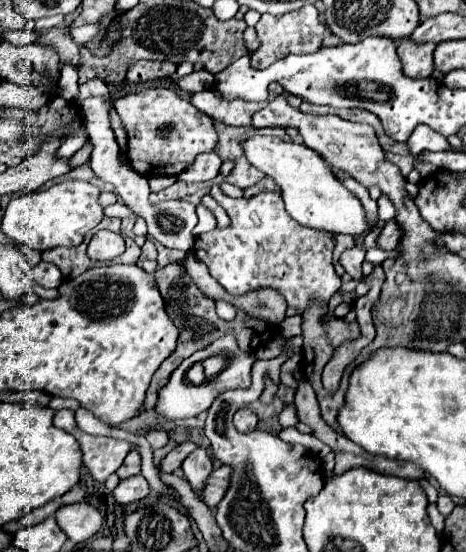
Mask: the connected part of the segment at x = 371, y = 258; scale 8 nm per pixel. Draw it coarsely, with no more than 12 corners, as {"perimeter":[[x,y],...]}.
{"perimeter":[[377,246],[367,250],[365,260],[381,265],[397,258],[398,249],[385,251]]}

